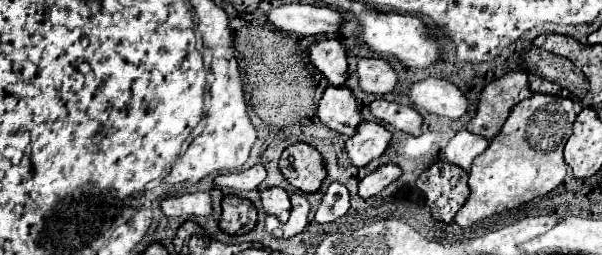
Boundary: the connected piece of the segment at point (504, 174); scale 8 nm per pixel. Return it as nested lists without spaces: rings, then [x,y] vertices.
[[[532,93],[532,97],[528,97],[526,101],[514,105],[514,111],[510,111],[510,117],[506,119],[502,131],[492,137],[488,149],[472,161],[468,171],[470,197],[456,213],[454,221],[460,227],[470,227],[484,217],[490,217],[504,209],[514,209],[558,187],[566,177],[562,151],[566,141],[570,139],[576,115],[578,113],[572,99],[544,93]]]

